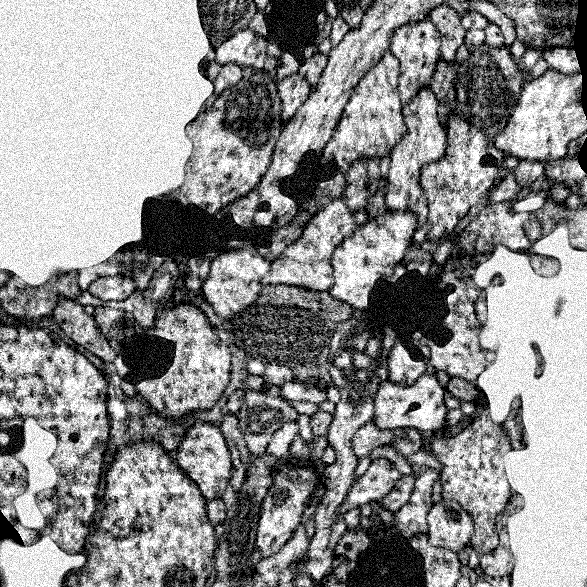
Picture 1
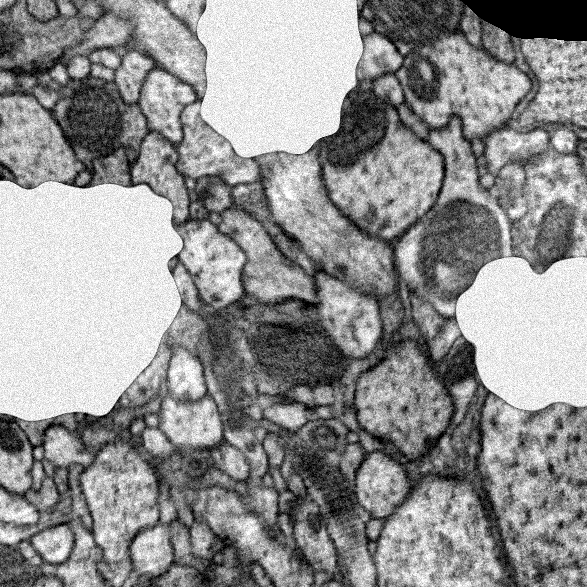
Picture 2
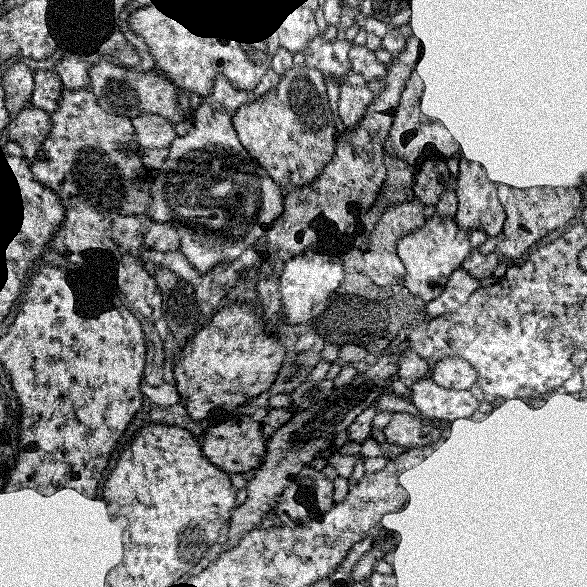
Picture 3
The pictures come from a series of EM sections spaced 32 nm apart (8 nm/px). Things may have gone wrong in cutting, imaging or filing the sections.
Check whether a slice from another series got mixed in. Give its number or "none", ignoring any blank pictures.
none

